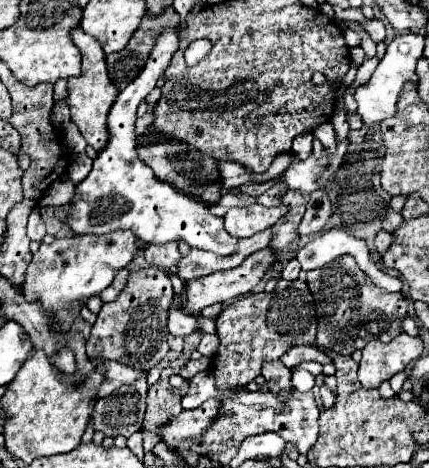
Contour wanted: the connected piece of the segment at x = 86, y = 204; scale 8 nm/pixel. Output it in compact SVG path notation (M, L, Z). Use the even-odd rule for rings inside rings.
M176 28L158 38L150 54L150 62L146 62L142 74L134 82L130 82L114 100L106 122L108 142L104 150L98 152L90 174L80 184L76 184L76 194L72 198L74 206L68 214L68 226L76 234L106 234L114 230L130 230L144 244L184 240L192 248L228 256L234 254L238 238L230 236L224 230L222 218L208 214L206 204L194 202L186 194L176 192L168 182L158 180L152 168L138 158L138 138L134 134L136 110L138 104L156 88L156 82L162 76L164 68L170 64L174 50L178 50Z

